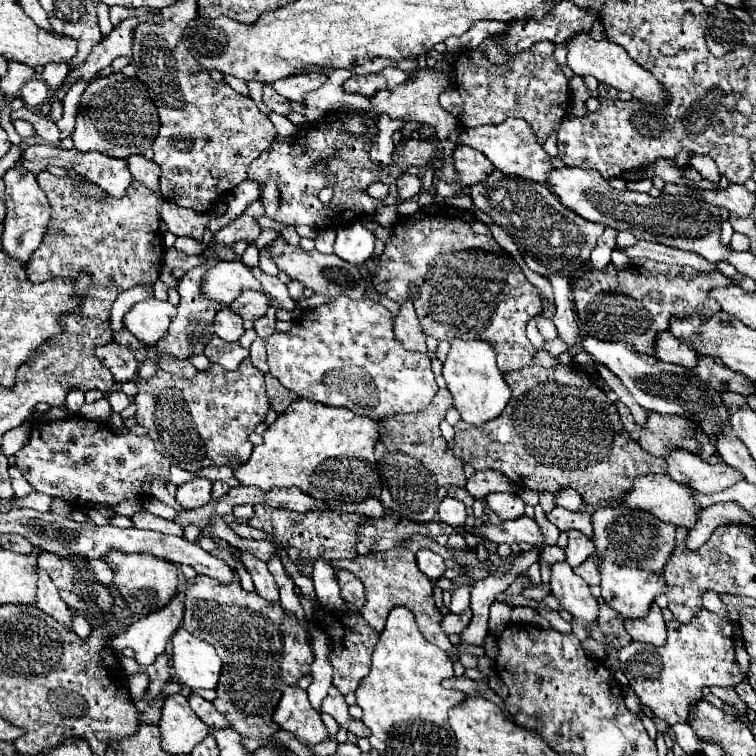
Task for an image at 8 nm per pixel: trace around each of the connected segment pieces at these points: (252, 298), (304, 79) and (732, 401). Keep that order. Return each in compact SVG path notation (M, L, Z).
M246 291L234 303L230 303L230 309L236 311L242 319L252 321L254 317L260 317L262 313L266 313L266 305L268 305L268 299L264 297L264 293Z
M300 73L300 75L288 77L286 81L274 81L270 85L290 101L304 101L310 91L320 89L326 81L328 81L326 73Z
M724 391L722 401L724 401L728 413L734 413L734 409L738 409L738 405L742 405L742 401L746 401L746 397L738 395L738 393L732 393L732 391Z

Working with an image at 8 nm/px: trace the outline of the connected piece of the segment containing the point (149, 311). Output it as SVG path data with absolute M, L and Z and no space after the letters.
M146 299L136 303L126 315L124 315L124 327L144 341L148 347L156 345L168 331L170 321L174 319L176 307L170 301L162 299Z

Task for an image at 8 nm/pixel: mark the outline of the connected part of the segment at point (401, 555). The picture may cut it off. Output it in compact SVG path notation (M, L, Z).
M394 547L390 551L382 551L382 553L368 553L368 555L358 555L352 561L332 561L332 567L344 567L348 571L352 571L366 589L366 603L360 609L360 615L364 617L364 621L374 629L374 631L382 631L386 617L390 613L392 607L404 605L408 607L414 615L416 615L416 623L420 627L420 633L434 645L438 645L440 649L448 651L452 647L452 643L448 641L446 633L440 629L440 611L434 605L434 597L432 597L432 581L428 577L424 577L416 565L416 555L408 549L402 547Z

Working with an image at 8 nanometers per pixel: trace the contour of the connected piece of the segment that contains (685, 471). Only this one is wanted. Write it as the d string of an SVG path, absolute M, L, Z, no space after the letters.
M672 449L670 455L666 457L666 463L668 463L668 475L674 481L686 483L692 489L706 495L724 491L730 485L744 479L742 473L738 473L736 469L728 465L710 465L704 459L684 449Z

